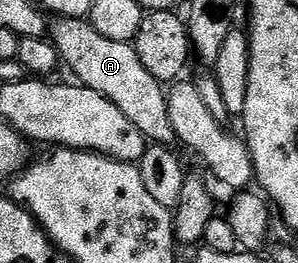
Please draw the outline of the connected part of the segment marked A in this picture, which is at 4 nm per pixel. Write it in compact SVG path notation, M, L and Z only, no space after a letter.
M57 17L48 24L47 35L57 48L57 58L62 64L69 66L76 82L82 87L95 89L111 105L115 105L135 124L135 129L143 133L146 140L157 145L169 145L175 136L171 129L171 121L167 117L167 91L161 82L151 73L143 61L139 61L139 53L132 43L111 41L99 33L85 19L67 19Z

